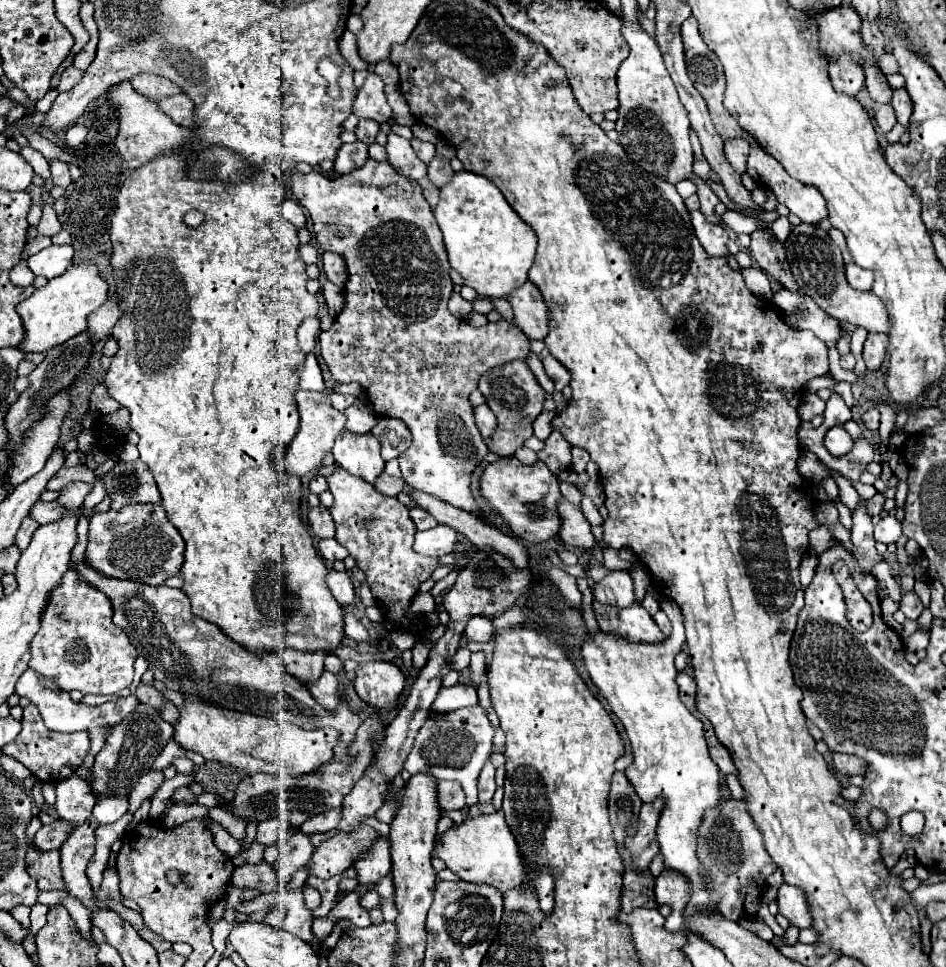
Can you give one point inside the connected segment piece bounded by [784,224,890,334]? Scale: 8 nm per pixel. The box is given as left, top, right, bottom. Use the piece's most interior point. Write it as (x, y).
(816, 262)

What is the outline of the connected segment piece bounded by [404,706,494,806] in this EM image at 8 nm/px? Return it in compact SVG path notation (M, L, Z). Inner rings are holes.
M468 706L468 708L460 708L454 712L442 714L438 718L430 718L430 720L426 720L424 728L420 728L420 732L416 736L416 744L410 752L404 768L410 774L430 772L436 780L460 782L466 792L466 804L472 806L478 802L476 780L490 754L492 736L494 736L494 728L482 706Z

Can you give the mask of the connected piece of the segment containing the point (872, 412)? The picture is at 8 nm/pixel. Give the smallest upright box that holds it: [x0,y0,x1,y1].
[862,408,880,430]

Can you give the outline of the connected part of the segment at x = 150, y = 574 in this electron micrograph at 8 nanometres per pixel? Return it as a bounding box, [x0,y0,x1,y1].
[86,504,184,586]

